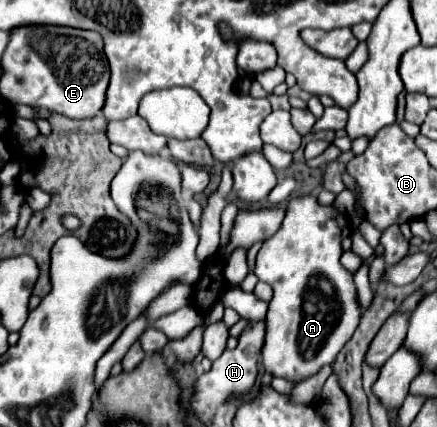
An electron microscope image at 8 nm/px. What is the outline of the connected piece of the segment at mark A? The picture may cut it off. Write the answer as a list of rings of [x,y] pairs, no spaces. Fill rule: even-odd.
[[[315,196],[293,198],[289,200],[289,208],[281,228],[257,252],[253,274],[273,288],[273,300],[269,302],[269,312],[265,318],[265,344],[261,348],[265,370],[273,376],[283,376],[287,380],[301,382],[303,378],[315,374],[321,366],[331,364],[335,360],[339,350],[359,326],[361,310],[357,304],[353,274],[347,272],[339,262],[343,254],[343,229],[351,229],[351,223],[347,222],[350,219],[347,217],[332,205],[321,206]]]

